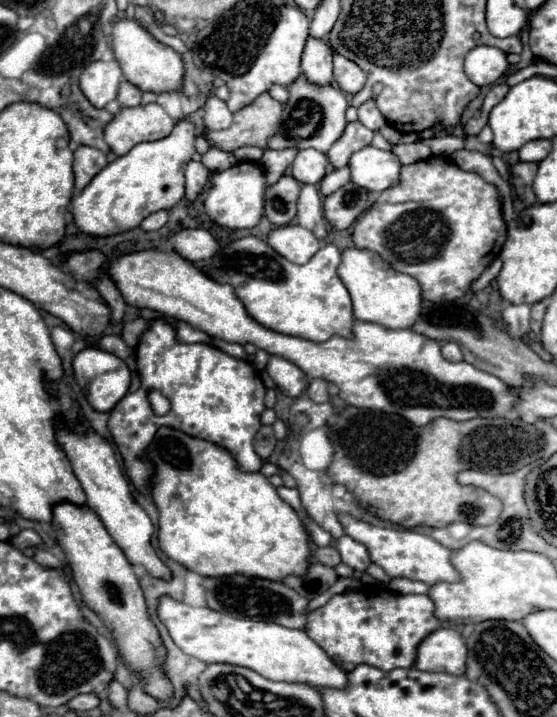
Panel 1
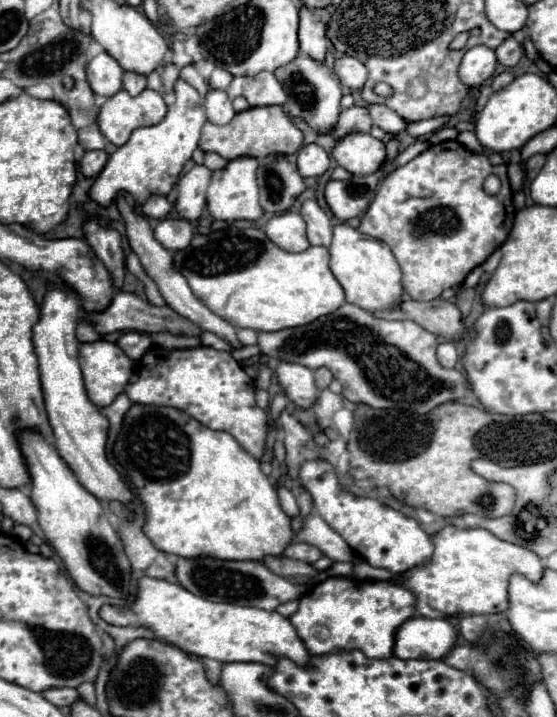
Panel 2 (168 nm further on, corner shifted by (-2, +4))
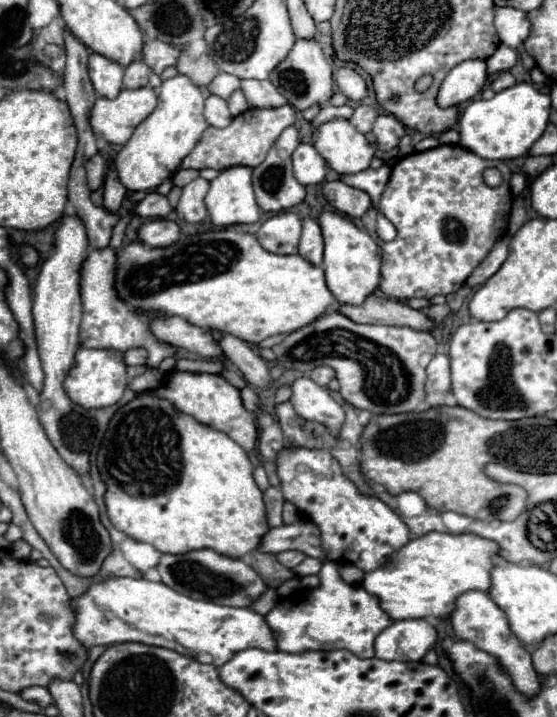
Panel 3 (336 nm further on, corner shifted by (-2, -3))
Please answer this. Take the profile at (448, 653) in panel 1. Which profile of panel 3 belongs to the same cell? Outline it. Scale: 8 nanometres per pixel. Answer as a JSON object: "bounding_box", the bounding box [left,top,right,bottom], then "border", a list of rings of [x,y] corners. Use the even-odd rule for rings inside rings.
{"bounding_box":[374,619,436,661],"border":[[[404,619],[404,621],[392,621],[390,627],[386,627],[378,639],[374,639],[374,653],[378,659],[386,661],[420,661],[428,649],[436,645],[436,629],[426,623],[424,619]]]}

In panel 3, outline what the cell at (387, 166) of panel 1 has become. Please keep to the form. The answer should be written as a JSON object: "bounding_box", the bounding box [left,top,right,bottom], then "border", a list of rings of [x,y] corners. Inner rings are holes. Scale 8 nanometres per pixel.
{"bounding_box":[312,117,374,175],"border":[[[342,117],[330,119],[312,131],[316,151],[340,175],[358,173],[370,167],[374,147],[366,137]]]}

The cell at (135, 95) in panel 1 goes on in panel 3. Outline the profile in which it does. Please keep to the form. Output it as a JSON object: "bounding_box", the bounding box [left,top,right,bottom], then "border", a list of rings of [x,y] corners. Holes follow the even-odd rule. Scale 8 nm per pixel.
{"bounding_box":[124,59,150,89],"border":[[[136,59],[124,69],[124,87],[126,89],[146,87],[148,85],[148,75],[150,75],[150,67],[146,63],[142,63],[140,59]]]}

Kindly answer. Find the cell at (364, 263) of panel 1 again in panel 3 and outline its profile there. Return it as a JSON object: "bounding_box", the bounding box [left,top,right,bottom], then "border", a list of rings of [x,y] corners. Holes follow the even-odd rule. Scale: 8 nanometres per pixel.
{"bounding_box":[316,211,380,305],"border":[[[322,211],[316,217],[322,237],[324,237],[324,273],[326,285],[338,303],[358,305],[366,295],[374,293],[380,283],[380,247],[376,241],[360,227],[356,227],[348,217],[336,211]]]}

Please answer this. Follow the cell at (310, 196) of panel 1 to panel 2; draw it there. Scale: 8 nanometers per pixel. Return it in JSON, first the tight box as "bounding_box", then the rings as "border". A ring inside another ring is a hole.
{"bounding_box":[300,200,332,246],"border":[[[306,200],[300,210],[302,218],[306,220],[306,232],[312,246],[330,246],[332,242],[332,220],[326,212],[318,206],[316,200]]]}

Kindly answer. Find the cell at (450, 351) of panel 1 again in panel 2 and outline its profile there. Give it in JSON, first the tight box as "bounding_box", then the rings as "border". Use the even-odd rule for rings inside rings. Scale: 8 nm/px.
{"bounding_box":[438,342,460,368],"border":[[[442,342],[438,346],[438,362],[444,366],[444,368],[456,368],[460,356],[458,356],[458,350],[452,342]]]}

